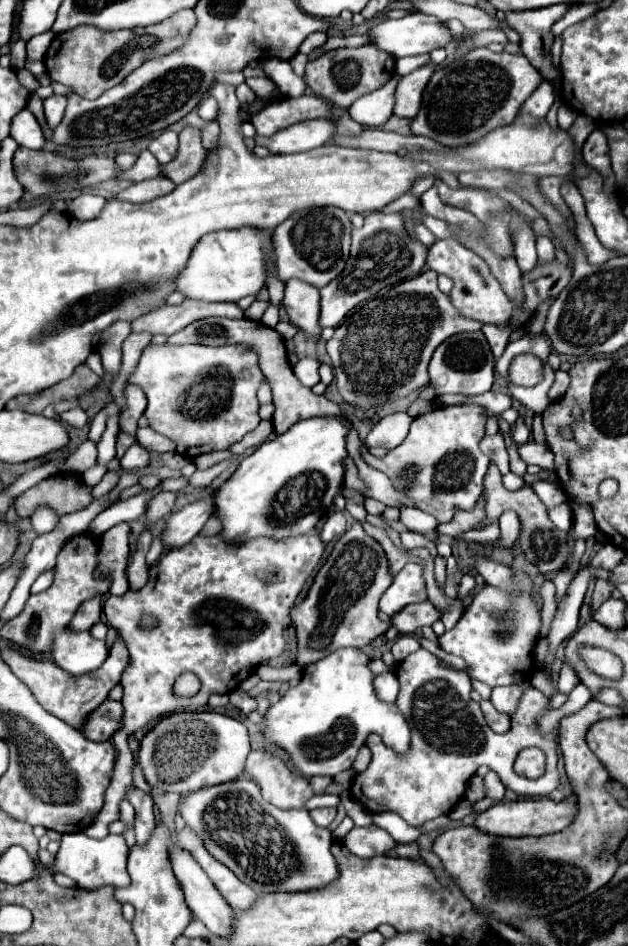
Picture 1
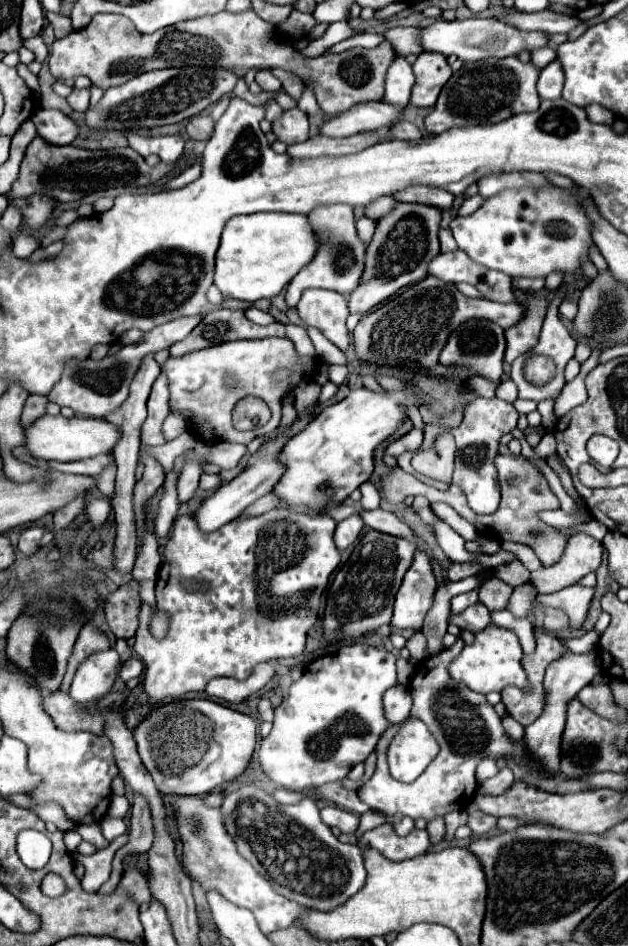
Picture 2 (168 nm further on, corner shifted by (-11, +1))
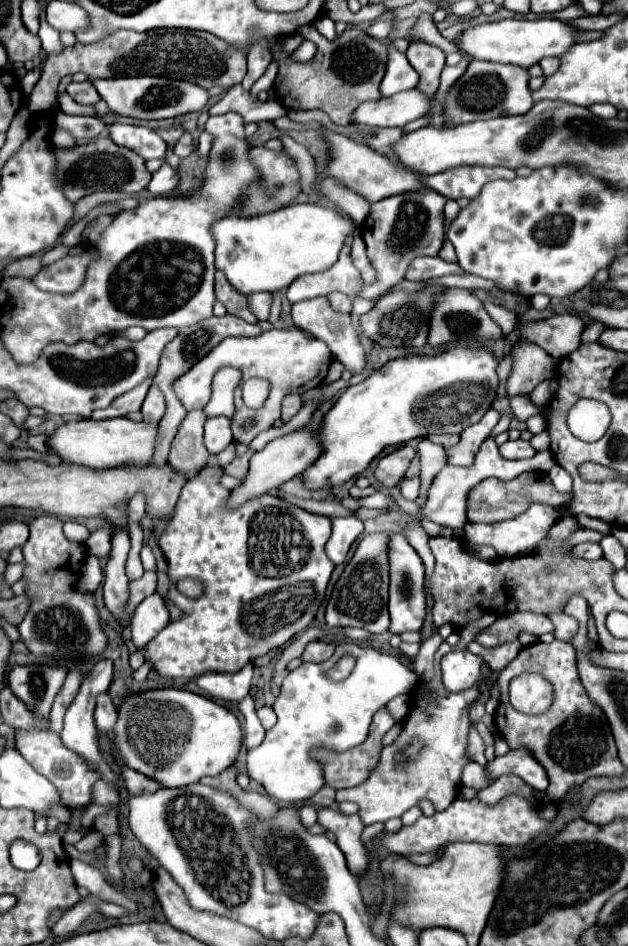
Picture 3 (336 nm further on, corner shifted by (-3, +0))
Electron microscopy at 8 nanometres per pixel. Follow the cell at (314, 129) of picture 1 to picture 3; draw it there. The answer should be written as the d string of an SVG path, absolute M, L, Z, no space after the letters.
M420 89L400 91L392 97L384 97L378 101L366 101L354 111L352 123L364 123L370 127L404 127L418 117L424 117L432 99L424 95Z

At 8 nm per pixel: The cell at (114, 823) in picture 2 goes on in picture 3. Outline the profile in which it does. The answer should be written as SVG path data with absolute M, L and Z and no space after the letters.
M90 831L88 835L84 835L74 847L80 851L80 853L86 853L86 851L94 851L96 847L100 847L102 845L102 833L98 833L98 831Z

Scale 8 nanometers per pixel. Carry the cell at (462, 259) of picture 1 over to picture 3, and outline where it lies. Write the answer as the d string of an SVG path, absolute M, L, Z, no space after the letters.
M416 257L406 271L406 279L410 281L424 281L424 279L434 279L442 275L452 275L452 273L464 273L458 263L446 263L440 257Z

